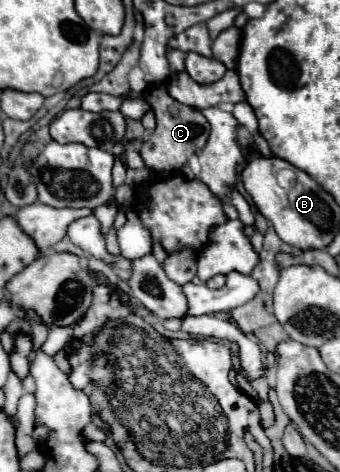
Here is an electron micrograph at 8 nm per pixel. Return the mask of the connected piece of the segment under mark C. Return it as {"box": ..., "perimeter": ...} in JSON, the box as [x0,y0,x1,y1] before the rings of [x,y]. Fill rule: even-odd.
{"box":[139,85,209,173],"perimeter":[[[159,85],[149,87],[145,91],[145,101],[151,103],[155,111],[157,129],[153,131],[149,141],[141,145],[139,155],[145,161],[145,165],[155,165],[155,169],[159,171],[169,171],[169,173],[177,171],[179,167],[185,165],[189,155],[195,155],[197,151],[201,151],[201,147],[205,147],[207,137],[209,137],[209,123],[199,109],[193,109],[189,105],[175,101],[169,95],[167,87],[159,87]]]}

